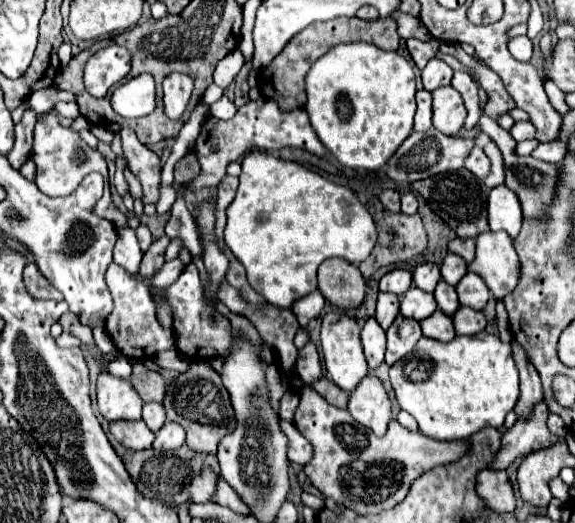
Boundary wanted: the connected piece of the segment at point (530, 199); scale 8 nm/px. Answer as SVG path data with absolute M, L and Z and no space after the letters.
M485 113L479 121L479 127L483 133L487 133L501 149L503 159L505 159L505 185L509 189L513 189L521 201L523 207L523 215L525 217L539 217L539 213L543 213L543 205L547 205L547 201L551 201L551 189L555 185L555 173L559 173L557 165L533 159L533 157L519 157L515 153L515 139L511 137L509 131L501 129L497 121L491 121Z

